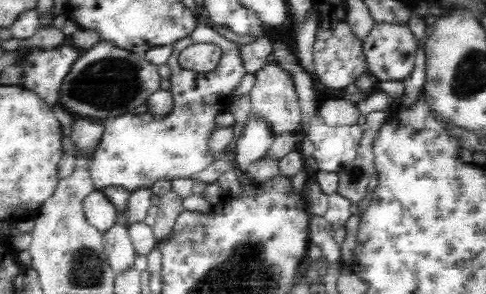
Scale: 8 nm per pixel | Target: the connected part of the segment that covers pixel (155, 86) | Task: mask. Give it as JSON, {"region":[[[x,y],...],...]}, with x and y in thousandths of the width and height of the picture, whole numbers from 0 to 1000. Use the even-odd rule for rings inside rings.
{"region":[[[206,136],[148,218],[123,303],[121,350],[150,391],[222,412],[247,388],[267,388],[280,364],[296,354],[305,327],[337,296],[340,286],[325,252],[325,224],[313,221],[294,187],[267,180],[233,156],[220,139]]]}

